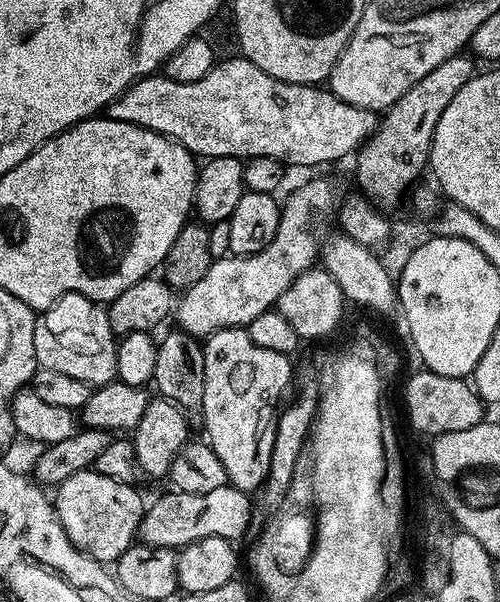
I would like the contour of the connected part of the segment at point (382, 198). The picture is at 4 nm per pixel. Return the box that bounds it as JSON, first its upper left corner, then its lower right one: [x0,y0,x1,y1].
[355,54,474,209]

